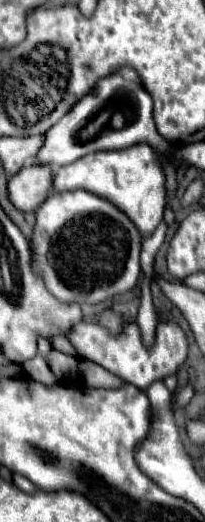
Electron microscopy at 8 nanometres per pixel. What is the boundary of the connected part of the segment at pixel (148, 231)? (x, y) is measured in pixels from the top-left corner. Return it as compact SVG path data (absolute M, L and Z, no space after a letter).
M134 145L122 151L102 151L90 153L66 167L60 167L52 179L54 191L72 191L72 189L86 189L114 207L118 207L140 231L142 239L150 237L162 221L164 205L166 205L166 191L164 191L164 173L158 161L156 151L150 145Z

